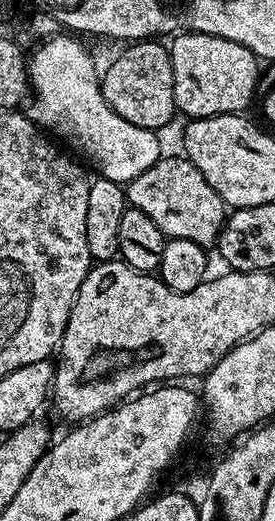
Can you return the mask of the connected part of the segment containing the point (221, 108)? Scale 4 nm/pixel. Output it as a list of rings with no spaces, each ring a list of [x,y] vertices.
[[[192,31],[178,32],[172,41],[168,50],[178,114],[186,113],[186,118],[192,119],[246,112],[245,108],[252,103],[253,92],[257,89],[259,65],[259,59],[250,49],[231,43],[231,39]]]

